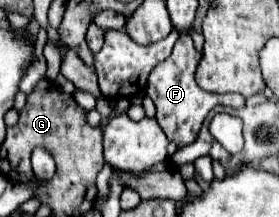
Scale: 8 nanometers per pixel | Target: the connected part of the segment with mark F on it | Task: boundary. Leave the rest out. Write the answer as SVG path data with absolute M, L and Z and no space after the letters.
M185 32L180 34L175 49L171 57L167 57L167 61L159 63L151 75L149 75L149 83L147 83L147 95L153 99L157 113L155 113L155 121L159 123L159 127L165 131L165 135L169 139L175 139L178 148L189 145L195 141L203 119L207 117L207 111L211 111L218 105L230 106L240 109L245 105L246 99L239 93L231 93L231 95L219 95L219 93L209 93L203 91L197 83L195 83L195 69L201 61L201 53L195 49L195 45L191 36Z

